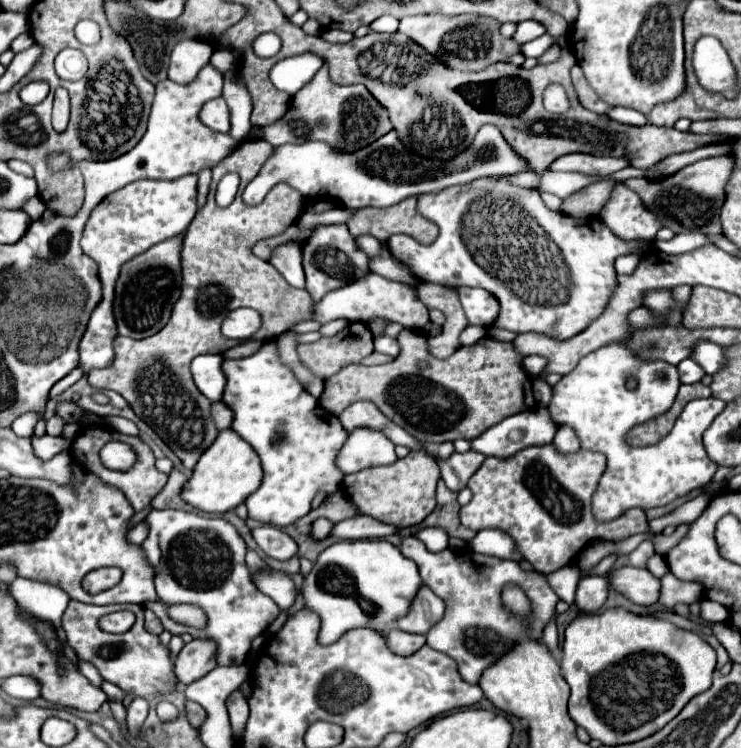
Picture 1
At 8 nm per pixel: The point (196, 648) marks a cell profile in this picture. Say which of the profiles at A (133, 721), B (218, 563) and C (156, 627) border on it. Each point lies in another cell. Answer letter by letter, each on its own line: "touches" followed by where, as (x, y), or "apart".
A: apart
B: touches (216, 644)
C: apart

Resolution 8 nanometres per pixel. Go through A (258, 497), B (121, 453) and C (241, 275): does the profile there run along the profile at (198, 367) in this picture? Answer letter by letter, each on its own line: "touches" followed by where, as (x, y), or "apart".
A: touches (225, 379)
B: apart
C: touches (194, 379)

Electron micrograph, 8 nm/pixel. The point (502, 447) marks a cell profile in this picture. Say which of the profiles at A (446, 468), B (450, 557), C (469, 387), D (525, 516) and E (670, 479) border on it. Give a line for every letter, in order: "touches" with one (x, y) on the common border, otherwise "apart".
A: touches (479, 452)
B: apart
C: touches (492, 425)
D: touches (518, 451)
E: touches (551, 416)

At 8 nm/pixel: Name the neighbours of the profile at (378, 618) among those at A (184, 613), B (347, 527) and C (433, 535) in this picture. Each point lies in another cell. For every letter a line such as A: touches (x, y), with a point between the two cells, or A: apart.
A: apart
B: touches (373, 537)
C: apart

